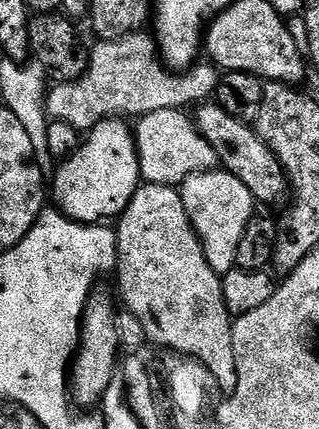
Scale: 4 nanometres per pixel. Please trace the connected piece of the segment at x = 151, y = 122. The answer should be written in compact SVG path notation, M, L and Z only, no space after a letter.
M157 109L134 124L135 148L139 154L139 173L143 183L156 183L166 187L179 187L197 173L214 171L220 166L213 145L201 137L192 116L182 110Z

